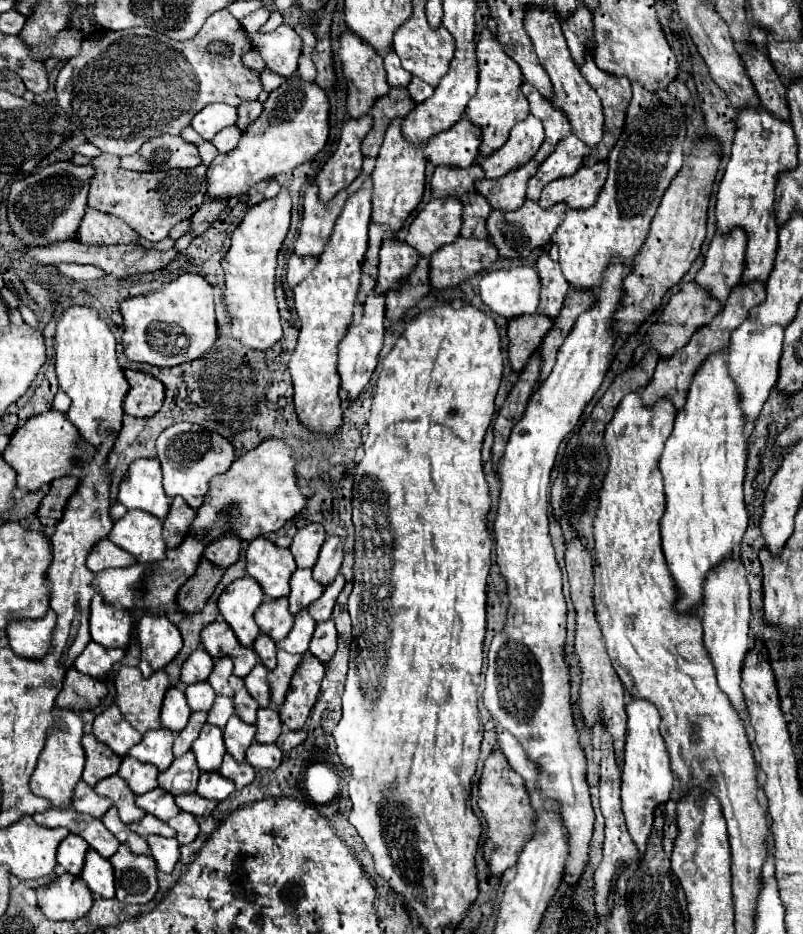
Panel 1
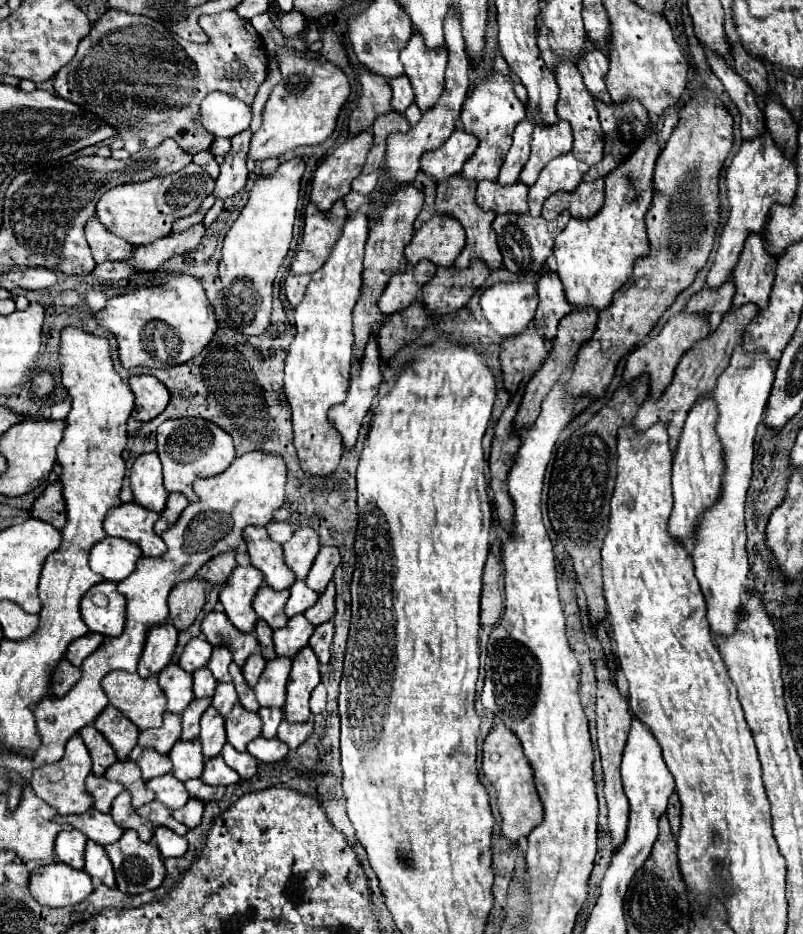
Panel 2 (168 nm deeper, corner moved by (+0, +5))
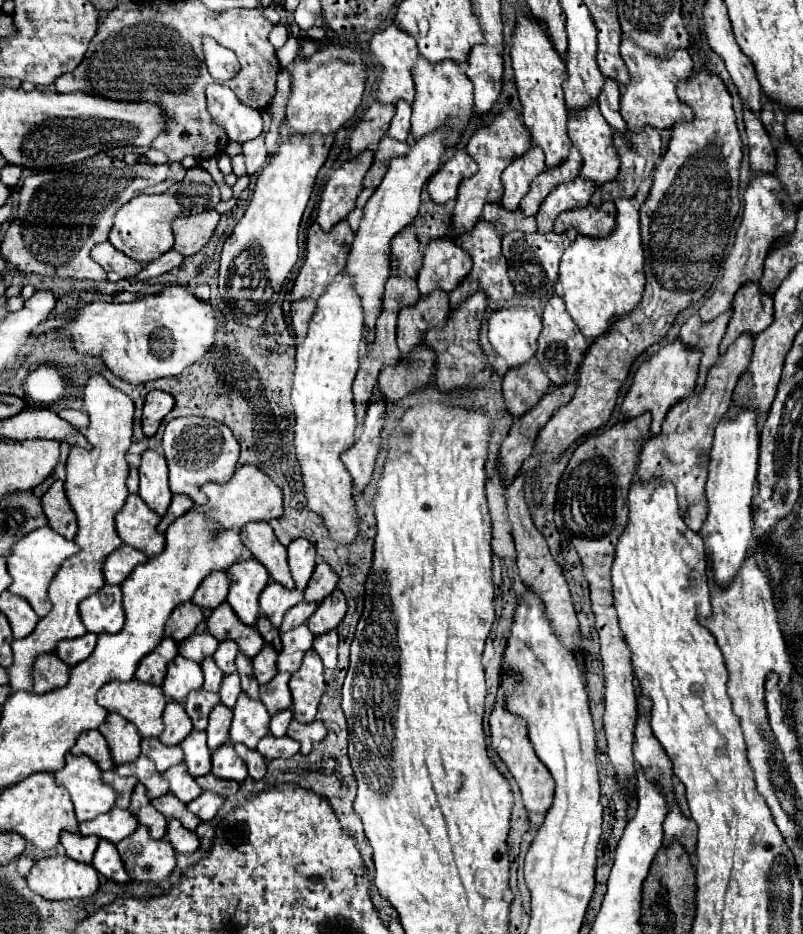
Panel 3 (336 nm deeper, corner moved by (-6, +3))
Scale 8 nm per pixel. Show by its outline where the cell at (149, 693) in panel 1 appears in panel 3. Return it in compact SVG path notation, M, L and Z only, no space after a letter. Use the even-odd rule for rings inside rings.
M131 679L131 681L109 681L97 693L97 703L103 705L107 711L119 713L127 721L131 721L139 729L141 737L159 737L161 731L163 731L161 715L163 715L163 709L167 705L167 699L165 699L165 695L163 695L159 685L143 683L143 681L137 681L137 679Z

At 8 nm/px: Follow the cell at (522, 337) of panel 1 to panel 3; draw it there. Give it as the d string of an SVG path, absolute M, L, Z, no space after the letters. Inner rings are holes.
M527 361L521 367L509 369L503 377L503 397L509 413L527 413L549 389L551 381L537 361Z

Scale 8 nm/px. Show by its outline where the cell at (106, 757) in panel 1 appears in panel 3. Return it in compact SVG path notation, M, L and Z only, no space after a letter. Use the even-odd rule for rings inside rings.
M93 729L89 733L81 733L81 737L73 745L71 753L75 753L75 755L89 755L99 765L101 771L111 771L115 767L115 763L111 759L111 751L107 747L107 741L105 741L105 737L97 729Z

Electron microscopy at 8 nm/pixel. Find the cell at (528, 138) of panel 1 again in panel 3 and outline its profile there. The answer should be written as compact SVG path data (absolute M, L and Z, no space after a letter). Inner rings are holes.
M531 147L529 151L525 151L525 155L517 157L513 165L509 165L501 175L505 187L501 203L507 209L517 209L521 197L529 189L529 183L537 173L541 173L541 169L545 169L545 155L541 147Z

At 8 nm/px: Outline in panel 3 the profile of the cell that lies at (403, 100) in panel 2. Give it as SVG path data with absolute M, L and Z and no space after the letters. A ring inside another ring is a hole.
M397 101L397 113L391 121L389 135L397 141L405 141L407 133L409 133L409 127L411 127L409 119L411 119L411 105L407 101Z

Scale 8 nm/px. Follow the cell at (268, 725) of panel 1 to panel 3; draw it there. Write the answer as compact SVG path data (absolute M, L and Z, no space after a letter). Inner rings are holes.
M289 709L277 713L271 717L271 735L275 737L283 737L285 735L285 729L289 727L289 721L293 719L293 713Z

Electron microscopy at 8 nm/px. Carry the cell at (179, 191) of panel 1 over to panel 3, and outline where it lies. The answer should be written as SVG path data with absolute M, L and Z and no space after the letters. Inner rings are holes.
M209 171L195 173L195 175L199 175L199 179L189 175L185 181L175 183L169 191L161 195L137 195L131 201L127 201L115 213L115 221L109 233L111 245L137 261L143 261L143 265L161 257L161 253L167 253L173 247L171 223L177 217L197 215L197 213L203 213L205 209L213 209L219 203L219 187L209 175Z

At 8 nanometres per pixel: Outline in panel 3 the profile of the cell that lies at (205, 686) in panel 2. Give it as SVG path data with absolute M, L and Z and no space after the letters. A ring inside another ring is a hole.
M211 657L201 663L201 669L203 669L203 673L205 673L205 685L203 685L203 689L217 693L219 687L221 687L221 681L223 681L221 669L215 665L215 661L213 661Z

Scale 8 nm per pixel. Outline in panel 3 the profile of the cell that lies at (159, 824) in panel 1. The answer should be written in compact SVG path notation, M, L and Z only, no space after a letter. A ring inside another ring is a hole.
M171 793L153 799L151 805L153 805L159 813L163 813L167 819L179 819L181 825L183 825L185 829L189 829L189 831L195 831L195 827L201 823L201 819L199 819L199 817L193 817L193 815L187 811L185 803L173 799Z

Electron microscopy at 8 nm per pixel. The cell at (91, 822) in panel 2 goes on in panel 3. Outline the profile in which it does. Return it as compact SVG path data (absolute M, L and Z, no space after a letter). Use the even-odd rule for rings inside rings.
M111 809L103 815L97 815L91 821L79 823L81 835L97 835L101 839L107 839L109 843L119 843L121 839L129 837L137 827L137 821L133 815L125 809Z

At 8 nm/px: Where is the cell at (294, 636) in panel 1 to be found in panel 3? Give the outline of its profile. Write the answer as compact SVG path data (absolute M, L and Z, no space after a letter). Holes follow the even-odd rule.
M299 625L287 633L281 633L283 651L277 659L277 669L281 673L295 673L301 667L305 651L313 645L313 633L307 625Z

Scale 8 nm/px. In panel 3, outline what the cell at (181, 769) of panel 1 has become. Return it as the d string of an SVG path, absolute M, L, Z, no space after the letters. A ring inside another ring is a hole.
M191 731L179 747L185 753L183 763L191 777L201 777L211 771L211 751L207 749L207 737L203 731Z

